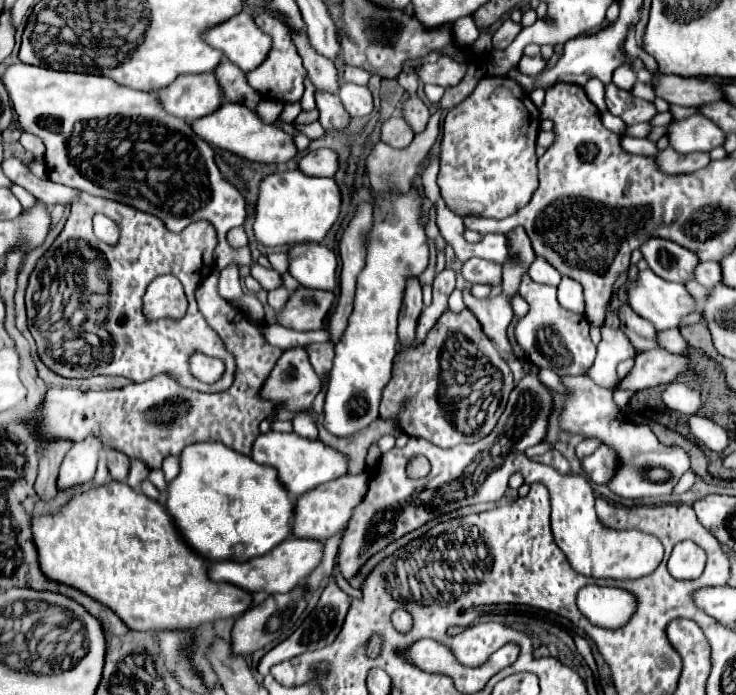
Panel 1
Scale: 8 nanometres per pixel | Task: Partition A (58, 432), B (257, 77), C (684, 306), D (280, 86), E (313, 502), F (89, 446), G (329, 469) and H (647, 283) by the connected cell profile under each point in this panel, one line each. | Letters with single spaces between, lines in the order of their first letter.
A
B D
C H
E
F
G

